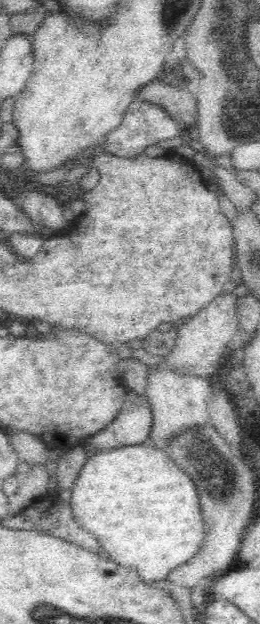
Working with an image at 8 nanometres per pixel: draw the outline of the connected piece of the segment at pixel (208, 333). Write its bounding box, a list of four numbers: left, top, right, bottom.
[131,287,243,378]

